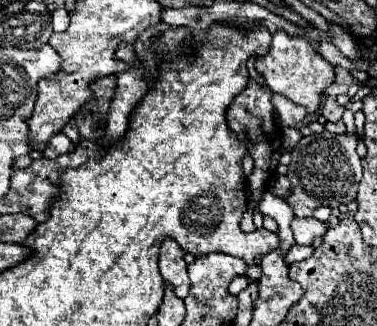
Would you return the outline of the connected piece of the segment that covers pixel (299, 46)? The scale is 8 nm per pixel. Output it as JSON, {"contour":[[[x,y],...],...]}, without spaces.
{"contour":[[[277,31],[273,33],[271,49],[267,55],[257,57],[255,63],[257,71],[263,75],[267,87],[273,93],[281,93],[283,97],[291,99],[293,103],[299,103],[307,107],[309,113],[315,113],[321,103],[321,93],[335,81],[335,71],[333,65],[323,59],[319,51],[313,49],[313,45],[305,37],[291,37],[289,33]]]}

